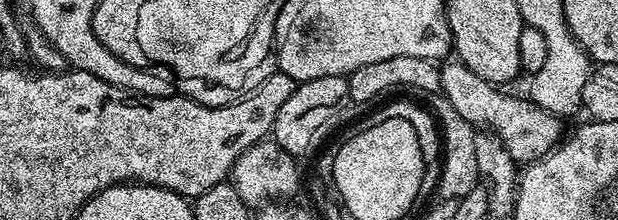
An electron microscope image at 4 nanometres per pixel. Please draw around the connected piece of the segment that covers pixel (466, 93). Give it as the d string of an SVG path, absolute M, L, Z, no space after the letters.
M449 60L440 67L440 93L449 101L451 108L463 116L475 128L491 132L507 148L507 152L518 164L537 162L548 154L563 137L558 115L548 114L528 97L512 98L500 94L494 83L475 76L460 60Z

